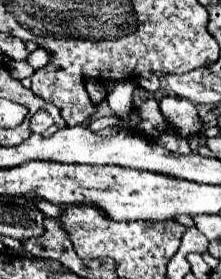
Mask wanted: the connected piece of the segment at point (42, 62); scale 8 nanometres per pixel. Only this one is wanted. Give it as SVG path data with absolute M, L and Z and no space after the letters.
M37 49L37 51L33 51L33 53L27 57L27 63L29 63L33 69L45 67L45 65L49 63L49 53L43 51L43 49Z

